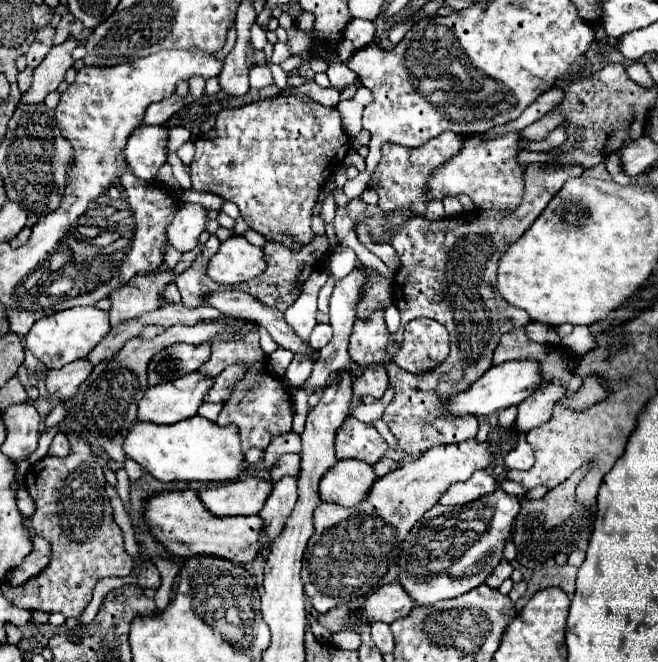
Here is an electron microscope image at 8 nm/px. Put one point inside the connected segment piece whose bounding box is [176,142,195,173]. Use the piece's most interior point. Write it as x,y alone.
186,152

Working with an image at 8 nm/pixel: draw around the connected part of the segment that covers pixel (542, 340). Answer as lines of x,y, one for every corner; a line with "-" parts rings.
530,322
526,326
526,332
528,332
528,338
538,342
538,344
544,344
544,346
560,346
560,336
556,334
556,330
552,326
544,326
540,322

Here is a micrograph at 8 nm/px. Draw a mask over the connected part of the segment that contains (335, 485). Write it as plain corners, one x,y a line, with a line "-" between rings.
338,460
320,482
320,498
340,506
356,506
368,494
376,478
372,466
366,462

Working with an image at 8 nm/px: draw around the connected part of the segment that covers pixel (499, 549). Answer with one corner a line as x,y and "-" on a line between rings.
504,490
462,506
436,504
402,542
398,582
418,606
462,596
484,584
504,558
504,546
512,538
512,522
518,510
520,500

